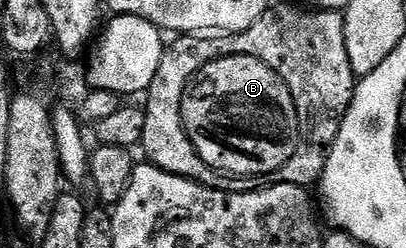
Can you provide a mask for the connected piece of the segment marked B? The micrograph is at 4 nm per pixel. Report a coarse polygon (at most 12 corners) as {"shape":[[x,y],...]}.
{"shape":[[256,56],[205,65],[183,95],[197,154],[268,176],[299,149],[293,94]]}

